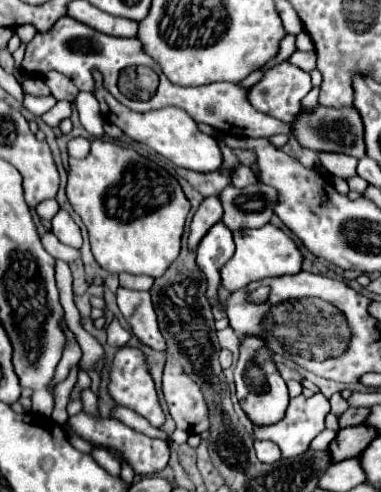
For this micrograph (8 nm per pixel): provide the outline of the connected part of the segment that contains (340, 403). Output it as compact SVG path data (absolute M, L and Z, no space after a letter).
M340 392L333 394L329 399L329 403L331 407L330 412L335 414L337 417L341 416L341 414L349 408L347 400L341 396Z

